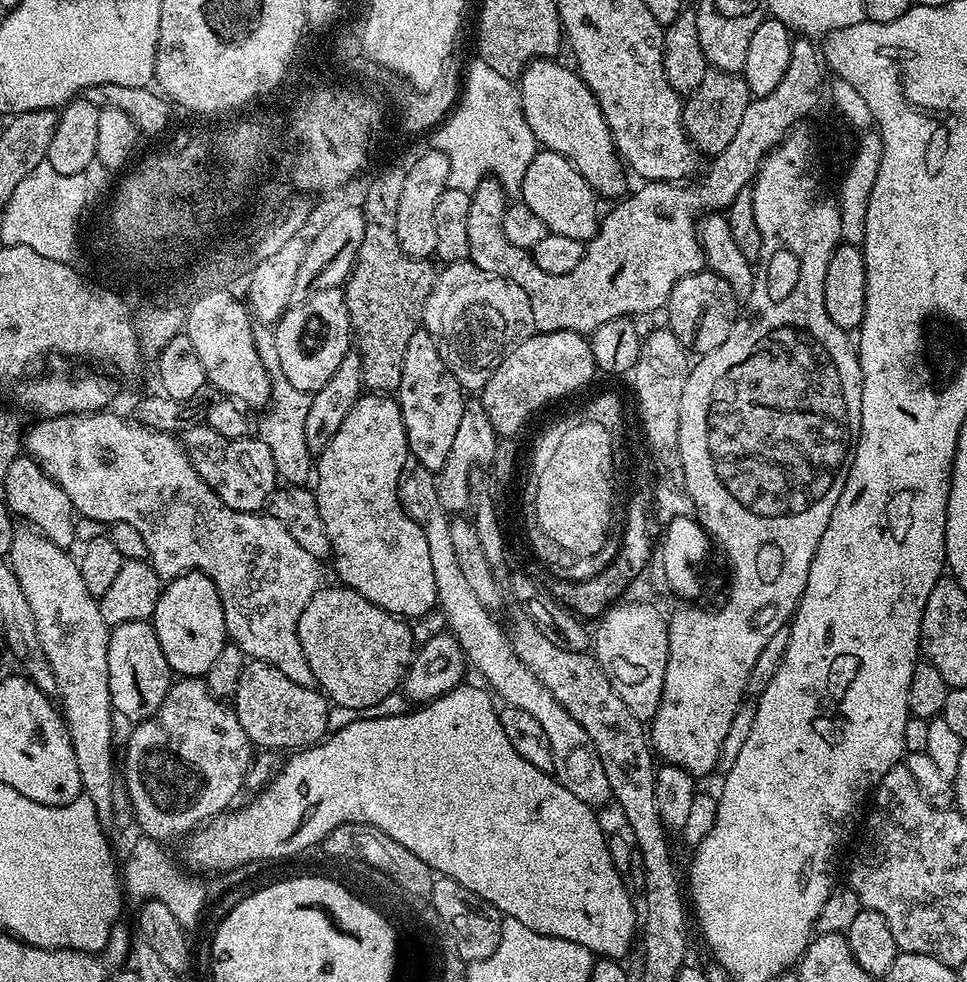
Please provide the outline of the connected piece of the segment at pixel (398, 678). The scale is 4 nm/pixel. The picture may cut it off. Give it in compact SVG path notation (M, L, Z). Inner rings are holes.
M322 586L298 618L298 638L319 691L340 708L372 708L401 687L414 655L407 619L374 606L347 586Z

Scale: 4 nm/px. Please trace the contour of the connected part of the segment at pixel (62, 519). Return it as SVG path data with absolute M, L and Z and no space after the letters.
M20 454L10 462L2 483L4 489L3 499L17 517L29 520L31 527L40 535L54 542L59 548L71 549L72 539L76 536L76 524L72 521L74 509L66 491L56 484L44 468L32 456Z

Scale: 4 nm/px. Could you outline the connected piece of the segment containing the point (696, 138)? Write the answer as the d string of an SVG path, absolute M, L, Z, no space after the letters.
M709 70L702 78L702 86L687 93L682 104L684 133L697 153L704 155L705 152L708 158L714 158L726 150L726 146L734 142L734 134L738 134L738 126L742 123L742 114L746 114L746 106L753 99L743 75Z

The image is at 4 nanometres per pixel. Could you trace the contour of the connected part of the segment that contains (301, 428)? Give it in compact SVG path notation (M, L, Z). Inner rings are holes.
M253 323L252 337L254 346L258 350L258 358L268 371L268 381L270 382L270 394L268 403L263 409L265 412L264 417L260 420L258 438L262 442L266 442L266 446L270 446L270 458L274 458L276 475L285 485L307 485L314 472L314 457L306 446L306 414L310 414L312 393L297 390L286 378L286 374L282 374L282 366L278 362L276 334L269 325Z

